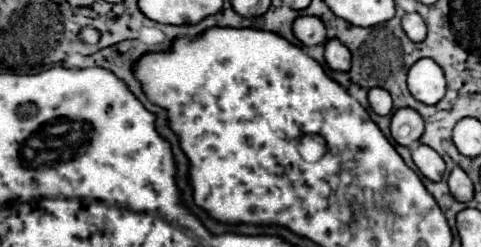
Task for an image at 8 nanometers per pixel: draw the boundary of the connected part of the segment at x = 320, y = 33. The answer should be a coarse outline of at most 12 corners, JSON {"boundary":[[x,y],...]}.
{"boundary":[[296,17],[294,35],[304,45],[326,43],[318,17]]}

